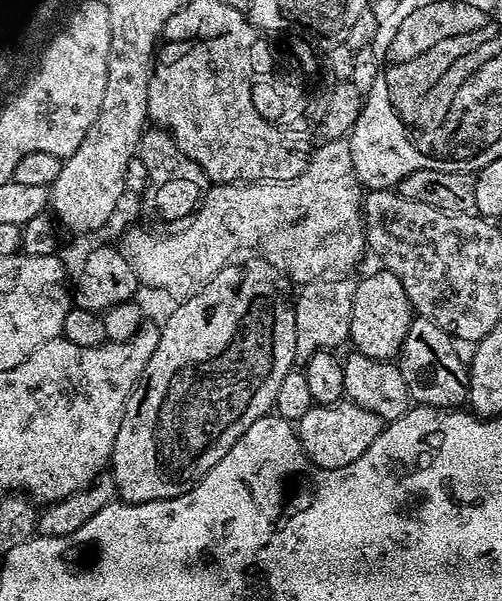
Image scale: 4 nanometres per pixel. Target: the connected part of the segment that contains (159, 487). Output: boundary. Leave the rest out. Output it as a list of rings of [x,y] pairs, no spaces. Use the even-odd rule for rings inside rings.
[[[231,263],[225,265],[217,275],[211,277],[208,284],[203,285],[199,293],[195,293],[193,297],[188,297],[177,302],[178,305],[166,317],[166,322],[160,325],[160,343],[156,343],[156,351],[152,351],[152,359],[148,359],[148,363],[144,367],[144,371],[140,375],[140,379],[134,385],[134,390],[130,392],[130,398],[126,404],[124,411],[124,419],[120,419],[120,431],[116,431],[116,443],[112,447],[112,455],[108,462],[109,472],[114,475],[114,487],[117,496],[123,501],[130,502],[131,505],[136,503],[148,503],[149,501],[163,501],[164,499],[172,499],[173,497],[185,497],[194,489],[196,483],[200,483],[200,479],[204,479],[204,475],[208,475],[208,471],[212,471],[212,467],[216,467],[216,463],[220,463],[220,459],[224,459],[224,455],[228,455],[228,451],[232,451],[232,443],[236,443],[236,439],[240,439],[240,435],[244,435],[244,431],[248,431],[248,427],[252,427],[252,423],[256,423],[256,419],[267,416],[274,408],[274,400],[276,399],[276,391],[280,387],[284,375],[288,375],[296,365],[296,319],[294,318],[294,310],[291,302],[286,301],[286,297],[265,277],[262,273],[245,273],[242,269],[237,269],[237,264]]]

